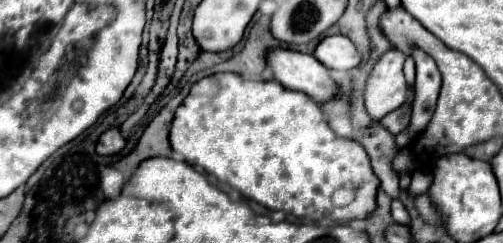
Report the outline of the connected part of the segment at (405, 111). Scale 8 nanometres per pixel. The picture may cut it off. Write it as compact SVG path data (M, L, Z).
M402 105L400 109L394 109L392 113L388 113L386 117L380 119L380 123L392 133L392 135L398 135L402 131L408 129L410 125L410 115L412 115L412 107L410 105Z

